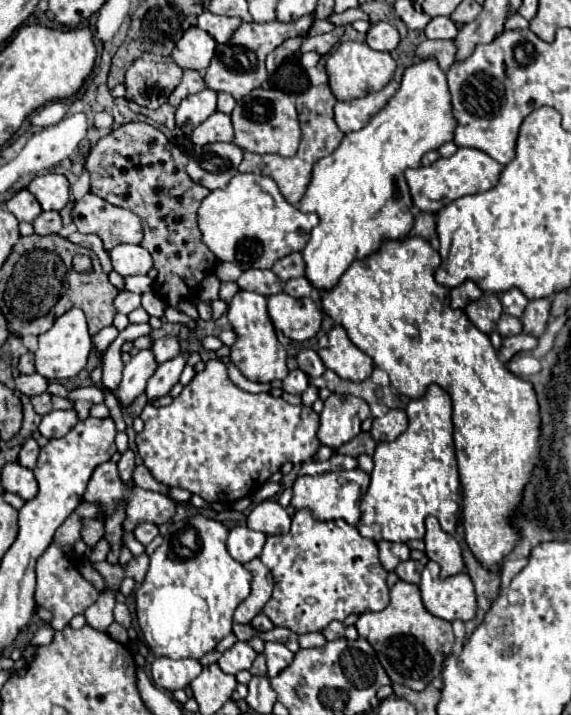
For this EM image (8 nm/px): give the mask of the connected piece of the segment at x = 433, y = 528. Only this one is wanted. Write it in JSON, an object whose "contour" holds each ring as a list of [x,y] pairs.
{"contour":[[[427,517],[425,521],[425,553],[431,561],[439,563],[441,567],[441,577],[451,577],[457,575],[465,569],[463,565],[463,557],[461,557],[461,547],[455,541],[453,535],[445,533],[439,525],[439,521],[435,517]]]}

